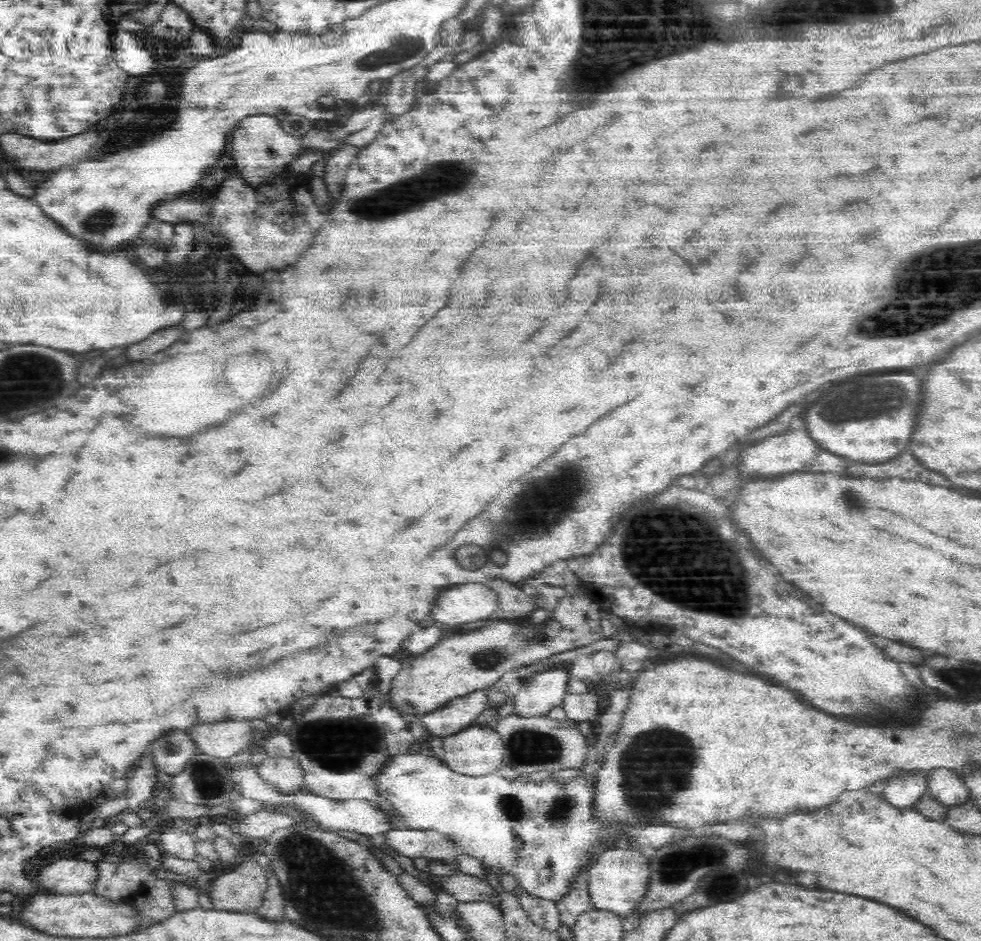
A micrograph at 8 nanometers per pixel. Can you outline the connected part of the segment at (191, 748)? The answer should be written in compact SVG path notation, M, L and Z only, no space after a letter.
M172 732L172 736L156 740L156 744L152 744L150 750L157 771L172 777L184 772L190 760L200 754L195 740L188 732Z

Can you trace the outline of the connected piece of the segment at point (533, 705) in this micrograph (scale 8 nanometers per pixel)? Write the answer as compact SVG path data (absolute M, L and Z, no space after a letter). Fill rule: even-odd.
M545 669L521 680L520 690L513 696L514 715L521 719L546 715L562 704L568 679L569 673L564 669Z

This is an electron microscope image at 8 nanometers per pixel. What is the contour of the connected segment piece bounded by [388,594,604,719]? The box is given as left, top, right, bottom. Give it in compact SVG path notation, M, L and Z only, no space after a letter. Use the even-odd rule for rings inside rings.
M586 594L565 596L558 600L549 621L540 617L526 623L498 622L464 636L446 636L428 652L401 663L400 674L389 683L388 702L404 716L417 719L430 715L454 699L493 687L513 667L536 665L553 654L598 642L604 637L598 620L602 610Z

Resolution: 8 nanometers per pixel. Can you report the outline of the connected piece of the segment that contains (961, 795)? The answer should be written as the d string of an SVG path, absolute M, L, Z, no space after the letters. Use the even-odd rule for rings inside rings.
M934 768L925 777L926 790L932 799L948 806L965 802L965 790L960 784L957 771L947 768Z

